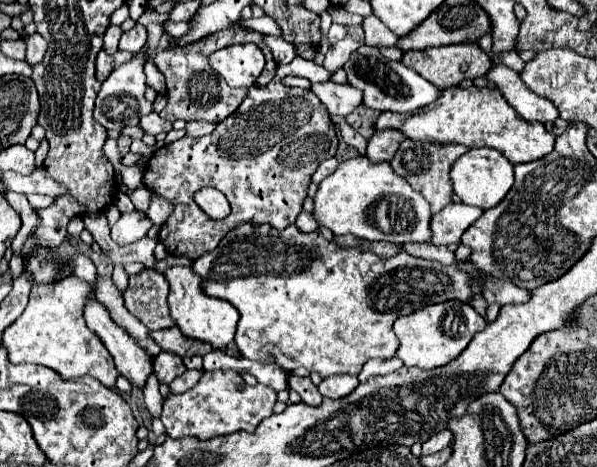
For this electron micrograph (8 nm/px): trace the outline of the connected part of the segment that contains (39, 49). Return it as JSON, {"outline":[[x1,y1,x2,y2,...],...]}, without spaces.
{"outline":[[34,33,26,39,26,59,30,65,36,65,44,59,44,53,46,53,46,41,42,39,42,35]]}

